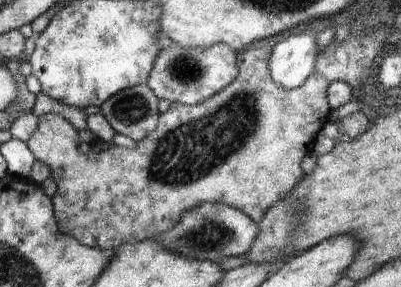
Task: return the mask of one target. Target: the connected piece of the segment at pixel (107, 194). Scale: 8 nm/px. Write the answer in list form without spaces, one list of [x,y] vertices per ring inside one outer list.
[[[373,31],[362,34],[353,33],[346,37],[342,44],[330,43],[330,45],[316,57],[316,66],[314,72],[304,81],[303,85],[294,90],[286,90],[279,87],[269,75],[268,59],[273,48],[262,47],[255,49],[245,49],[237,53],[237,63],[239,68],[239,75],[227,87],[221,91],[215,92],[212,96],[205,98],[203,101],[197,102],[195,105],[187,105],[182,103],[172,103],[167,112],[159,114],[157,127],[140,142],[137,142],[135,147],[126,148],[125,146],[109,145],[105,149],[97,152],[89,152],[83,154],[79,151],[81,141],[78,138],[78,131],[69,123],[64,117],[59,114],[41,114],[38,118],[38,126],[31,139],[27,141],[27,147],[33,153],[34,158],[43,161],[50,169],[49,179],[55,181],[57,185],[56,193],[52,196],[52,204],[56,225],[58,230],[65,235],[75,238],[81,245],[90,248],[99,248],[102,250],[113,250],[119,248],[124,243],[136,240],[141,242],[153,237],[155,234],[160,234],[166,229],[169,229],[179,218],[180,215],[189,208],[193,208],[202,203],[219,202],[243,212],[248,218],[251,218],[257,225],[264,220],[264,215],[268,209],[271,209],[275,204],[287,198],[292,191],[299,185],[299,182],[304,178],[302,170],[303,158],[311,153],[313,144],[317,134],[322,131],[325,123],[328,122],[330,116],[330,105],[328,104],[326,95],[328,87],[331,82],[344,81],[353,88],[358,88],[359,85],[367,84],[369,79],[369,67],[373,63],[375,56],[382,52],[382,47],[385,44],[385,31]]]

